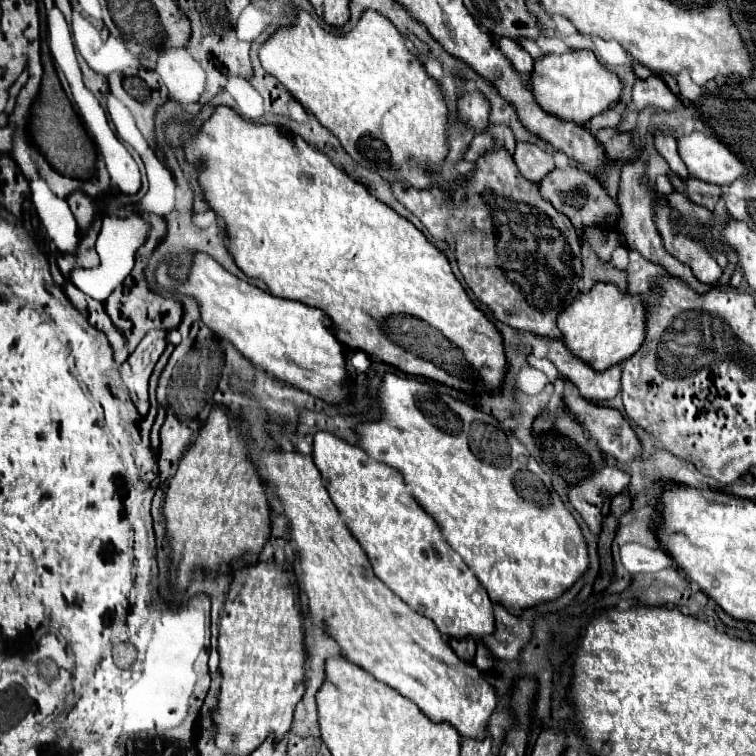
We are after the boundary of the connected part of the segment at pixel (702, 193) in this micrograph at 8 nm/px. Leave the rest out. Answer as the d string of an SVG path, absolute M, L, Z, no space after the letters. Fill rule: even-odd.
M668 173L668 175L672 177L672 183L674 183L676 191L688 195L688 199L694 201L696 205L702 205L702 207L714 211L714 205L722 195L722 189L718 185L712 185L712 183L694 179L694 177L690 177L688 181L680 181L678 175L674 175L674 173Z

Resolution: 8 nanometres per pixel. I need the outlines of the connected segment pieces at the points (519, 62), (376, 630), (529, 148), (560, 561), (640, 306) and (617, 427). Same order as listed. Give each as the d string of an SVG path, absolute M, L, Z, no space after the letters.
M506 37L498 39L498 45L500 45L500 51L512 61L512 65L522 73L522 77L528 79L528 75L532 75L532 69L534 69L532 57L512 39L506 39Z
M270 451L270 455L266 455L266 461L258 461L258 465L260 463L266 465L264 477L276 489L284 505L284 515L288 519L290 535L296 545L298 557L294 567L298 579L302 581L302 591L308 599L312 623L316 627L326 625L326 631L334 641L338 641L346 659L368 671L378 681L390 685L406 699L414 701L430 721L446 721L460 733L460 737L482 741L488 735L490 713L494 713L498 705L496 689L492 689L488 677L484 677L484 673L480 673L476 667L468 667L468 663L462 661L448 647L448 643L444 643L436 625L430 619L410 609L374 575L368 555L362 551L360 543L346 527L342 515L338 513L326 487L322 485L320 471L316 469L310 457L296 451Z
M518 143L514 161L520 173L530 181L542 181L542 177L546 177L546 173L554 169L554 157L534 143Z
M386 373L384 375L384 383L380 387L380 399L382 399L382 411L384 411L384 417L382 421L378 423L364 423L364 425L358 425L356 433L360 437L360 447L370 455L374 457L376 461L382 461L394 469L398 469L406 483L410 485L410 491L414 493L414 497L418 499L418 503L426 509L426 513L430 513L436 523L440 525L448 545L464 559L464 563L476 573L476 577L480 579L480 583L486 587L490 599L498 605L502 605L504 609L508 609L512 615L520 617L520 613L524 609L530 609L530 607L536 607L538 603L548 603L548 601L556 601L564 591L568 591L590 567L590 561L588 561L588 545L586 545L586 539L576 523L576 519L572 517L572 513L566 509L562 497L554 491L552 487L552 481L550 481L550 475L538 465L538 461L528 453L528 449L508 431L502 429L500 421L496 421L494 417L482 413L480 409L474 409L450 395L444 395L440 391L436 391L434 385L430 385L428 381L422 381L422 379L414 379L414 377L398 377L398 375L392 375L392 373Z
M596 283L588 293L582 293L570 307L558 317L562 329L562 341L576 355L584 357L588 365L602 371L610 365L618 365L632 357L644 343L646 335L646 305L638 295L620 291L614 283Z
M566 381L566 391L564 391L564 401L568 405L570 411L578 413L580 417L584 417L582 425L590 431L590 437L598 443L598 447L604 451L604 455L608 455L610 459L616 459L624 465L630 465L634 459L640 457L640 439L638 435L632 431L630 423L622 417L622 413L618 409L612 409L612 407L604 407L604 405L598 405L598 403L592 403L590 399L582 397L578 387L570 381Z

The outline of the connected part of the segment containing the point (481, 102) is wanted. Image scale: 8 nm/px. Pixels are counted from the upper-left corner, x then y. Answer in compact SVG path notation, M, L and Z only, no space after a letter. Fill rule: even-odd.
M464 91L464 95L458 101L458 117L464 119L470 127L474 127L476 133L488 127L488 111L490 111L490 105L482 93Z

